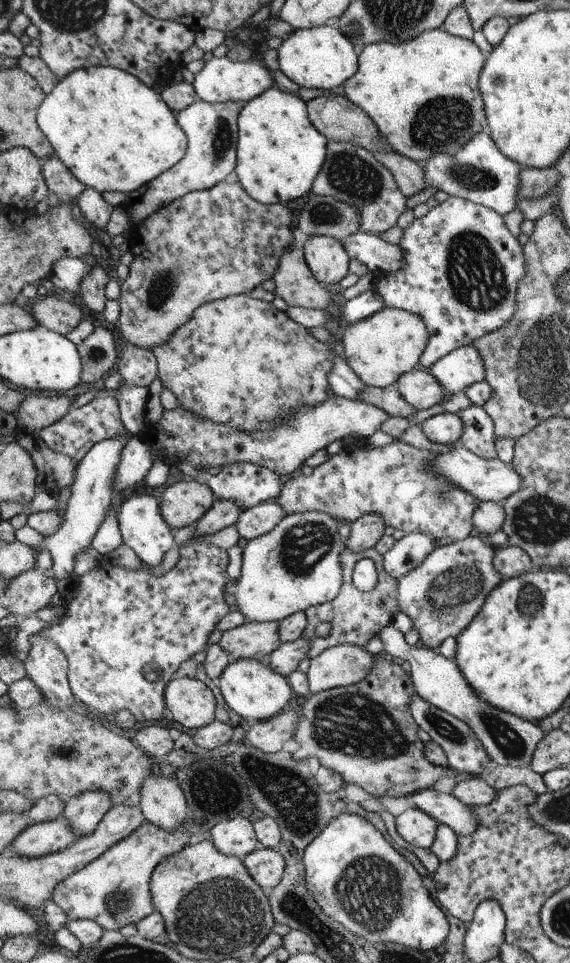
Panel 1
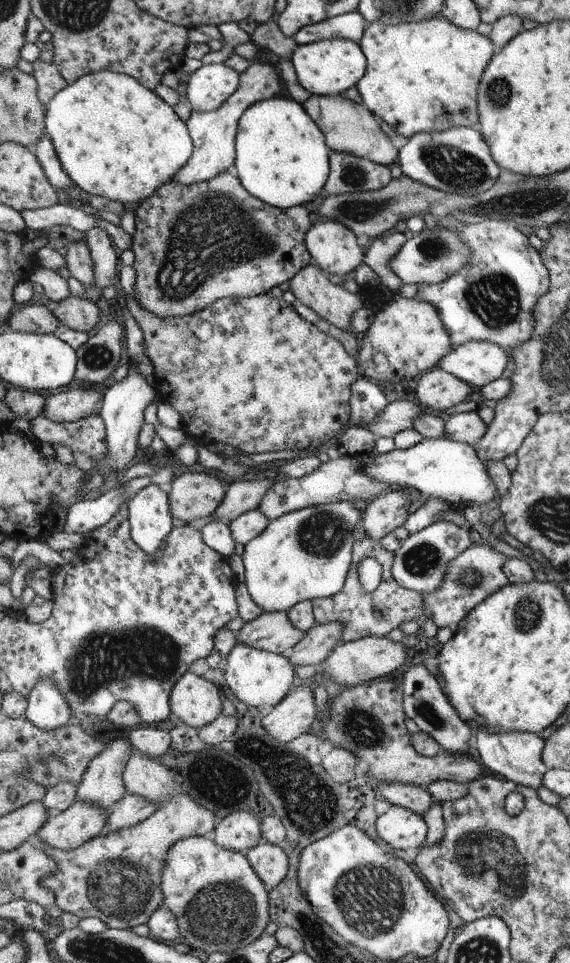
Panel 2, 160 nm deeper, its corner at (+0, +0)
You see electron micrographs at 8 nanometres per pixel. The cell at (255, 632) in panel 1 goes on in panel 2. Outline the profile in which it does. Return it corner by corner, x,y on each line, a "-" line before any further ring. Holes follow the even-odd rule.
287,611
262,613
253,621
245,623
236,643
248,643
256,649
285,654
305,637
306,632
299,629

